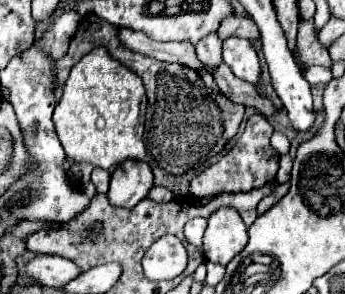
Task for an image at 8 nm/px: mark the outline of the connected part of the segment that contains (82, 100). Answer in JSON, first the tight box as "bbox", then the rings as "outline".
{"bbox":[54,48,157,170],"outline":[[[94,48],[70,70],[64,94],[54,110],[56,132],[66,156],[74,162],[90,162],[106,170],[128,158],[146,160],[151,167],[157,165],[142,142],[147,106],[142,78],[114,60],[106,48]]]}

